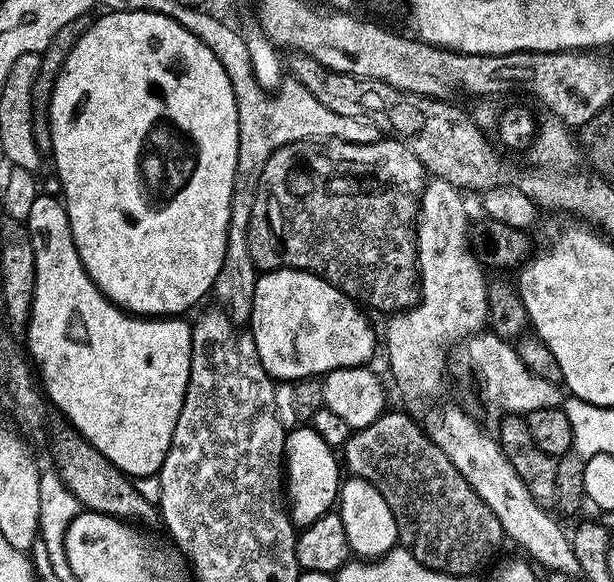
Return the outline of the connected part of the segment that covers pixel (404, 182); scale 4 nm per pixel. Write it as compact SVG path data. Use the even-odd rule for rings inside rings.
M395 137L387 138L377 143L341 143L338 141L327 141L322 145L316 145L314 142L294 143L273 153L273 157L265 165L262 177L259 178L259 192L255 194L253 217L249 225L249 253L260 272L286 269L288 271L308 271L310 275L320 275L326 283L332 283L336 289L344 291L350 299L360 304L368 303L375 311L402 313L412 310L420 302L421 287L417 270L417 220L423 192L426 191L429 182L429 172L406 143Z

